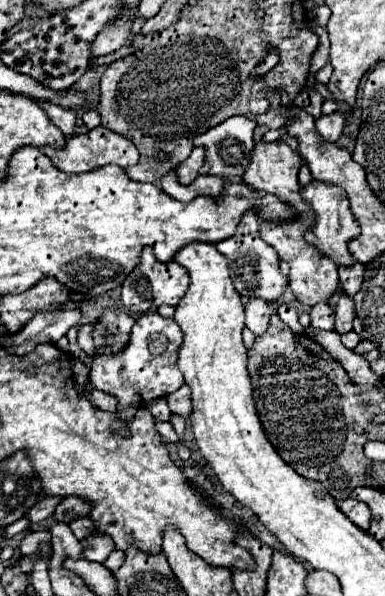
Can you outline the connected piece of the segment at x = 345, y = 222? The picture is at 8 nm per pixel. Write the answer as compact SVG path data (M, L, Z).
M312 181L310 185L302 187L300 193L302 193L302 199L312 205L314 215L316 215L314 225L306 231L306 241L316 245L332 261L336 261L340 265L352 265L354 259L348 251L348 241L358 237L358 223L354 221L346 193L336 185L326 185L326 183L318 183L318 181Z

